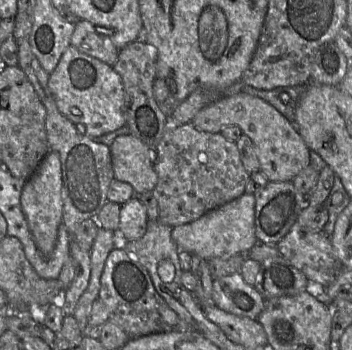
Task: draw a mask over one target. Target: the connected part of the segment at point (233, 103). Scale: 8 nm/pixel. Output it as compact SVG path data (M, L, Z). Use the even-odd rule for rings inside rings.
M240 91L232 96L220 97L200 110L191 123L196 129L210 133L220 133L229 125L238 126L253 141L260 171L271 182L291 181L310 165L311 150L297 131L294 122L289 121L268 102L247 93Z

